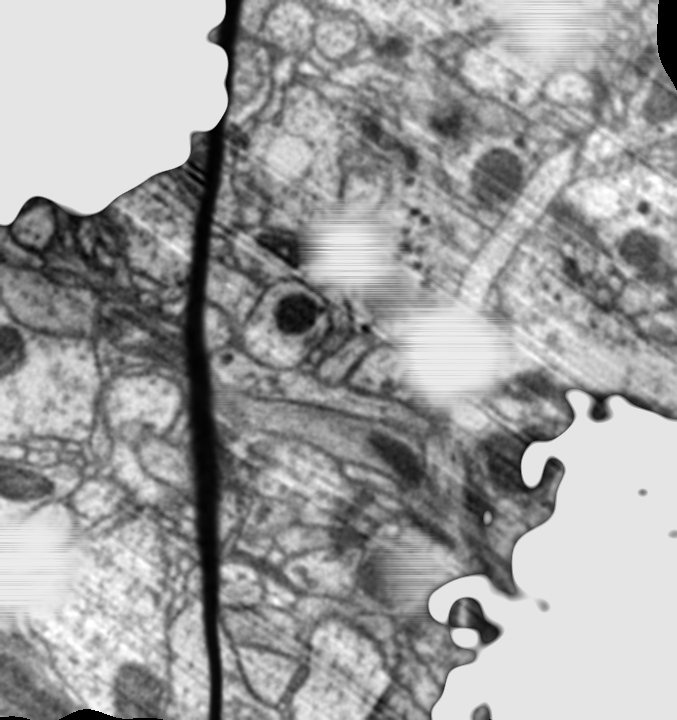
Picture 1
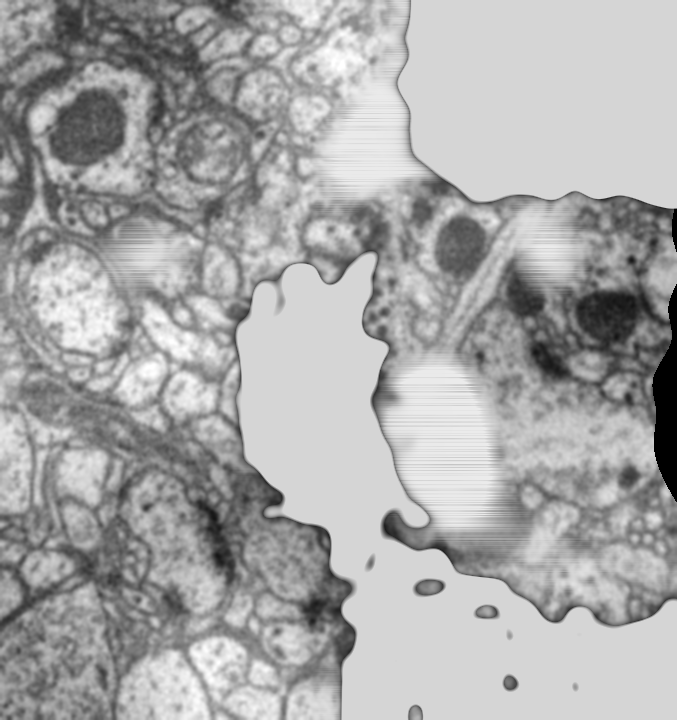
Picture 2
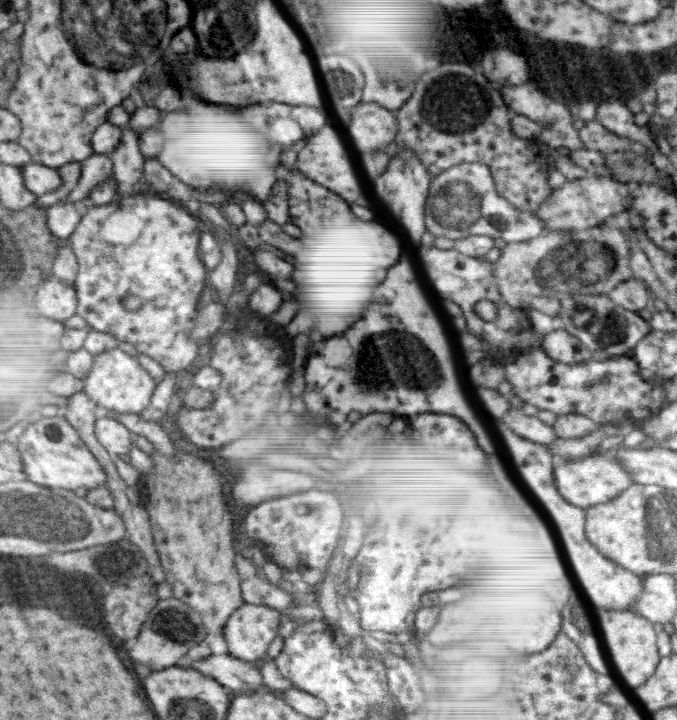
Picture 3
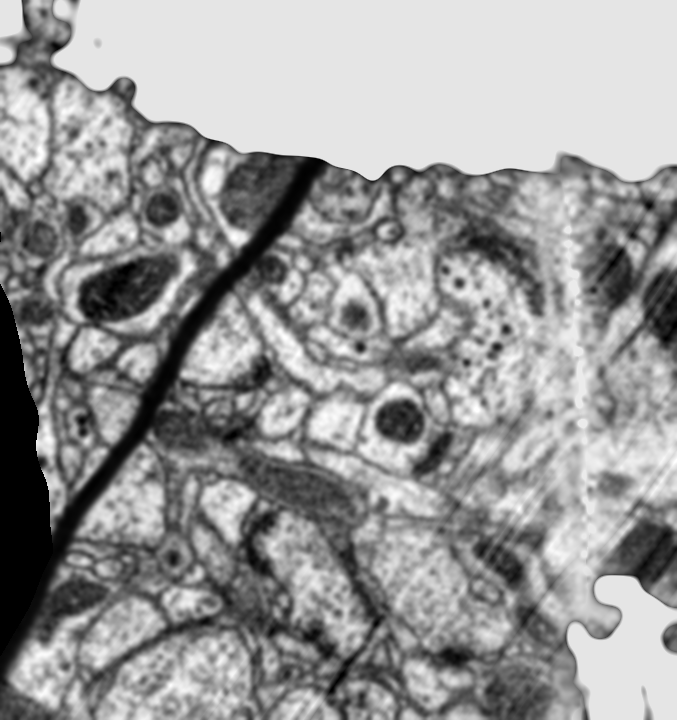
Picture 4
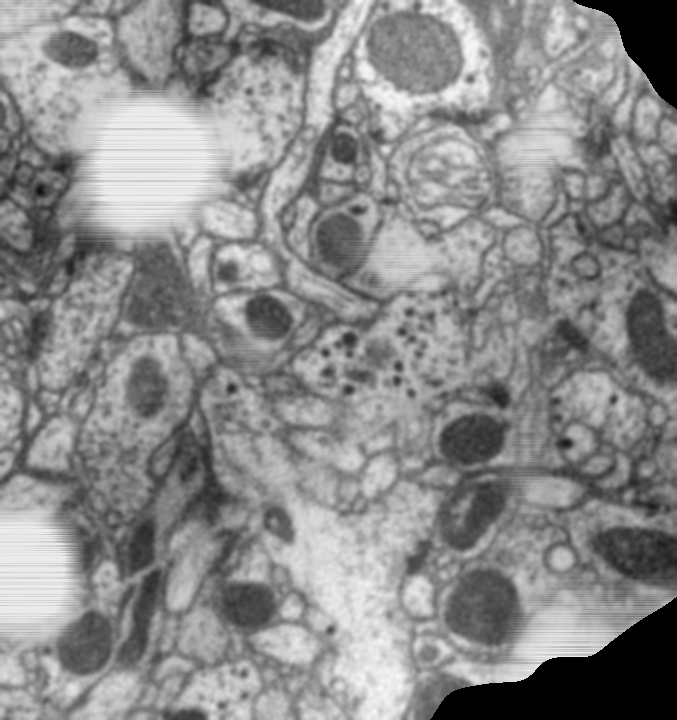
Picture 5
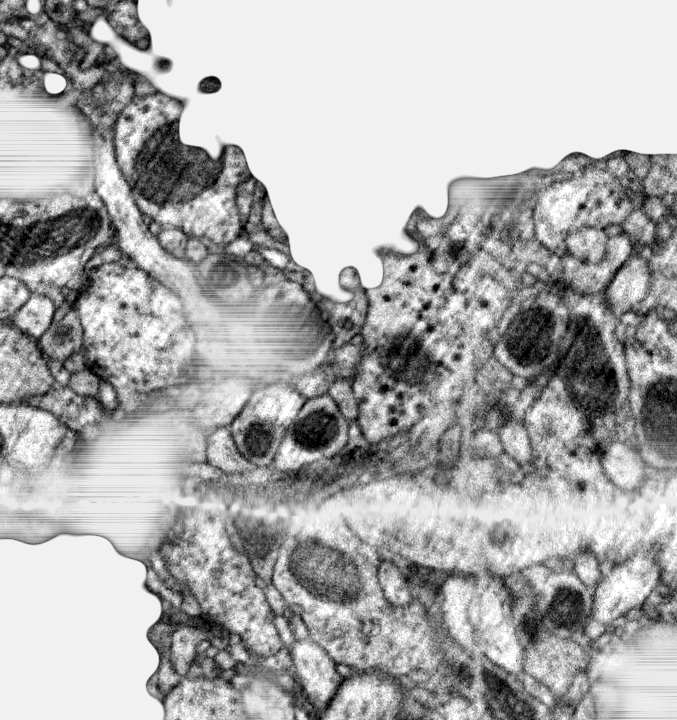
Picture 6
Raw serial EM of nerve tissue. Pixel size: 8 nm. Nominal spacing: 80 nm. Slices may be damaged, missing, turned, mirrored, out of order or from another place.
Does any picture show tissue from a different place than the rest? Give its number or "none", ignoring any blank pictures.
3

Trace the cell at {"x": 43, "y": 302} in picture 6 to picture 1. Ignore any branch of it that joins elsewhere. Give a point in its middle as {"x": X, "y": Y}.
{"x": 33, "y": 229}

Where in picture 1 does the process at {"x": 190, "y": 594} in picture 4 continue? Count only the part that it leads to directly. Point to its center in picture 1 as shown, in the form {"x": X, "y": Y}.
{"x": 99, "y": 498}

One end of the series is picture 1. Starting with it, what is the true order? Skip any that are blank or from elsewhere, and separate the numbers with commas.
1, 2, 4, 5, 6

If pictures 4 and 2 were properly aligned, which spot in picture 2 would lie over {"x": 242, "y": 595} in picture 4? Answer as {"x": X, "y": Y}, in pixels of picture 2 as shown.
{"x": 102, "y": 555}

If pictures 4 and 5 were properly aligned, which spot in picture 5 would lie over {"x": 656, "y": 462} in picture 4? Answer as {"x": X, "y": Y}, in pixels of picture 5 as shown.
{"x": 329, "y": 569}

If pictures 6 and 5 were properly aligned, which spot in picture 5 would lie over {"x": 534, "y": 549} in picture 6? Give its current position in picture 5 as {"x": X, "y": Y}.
{"x": 283, "y": 546}

